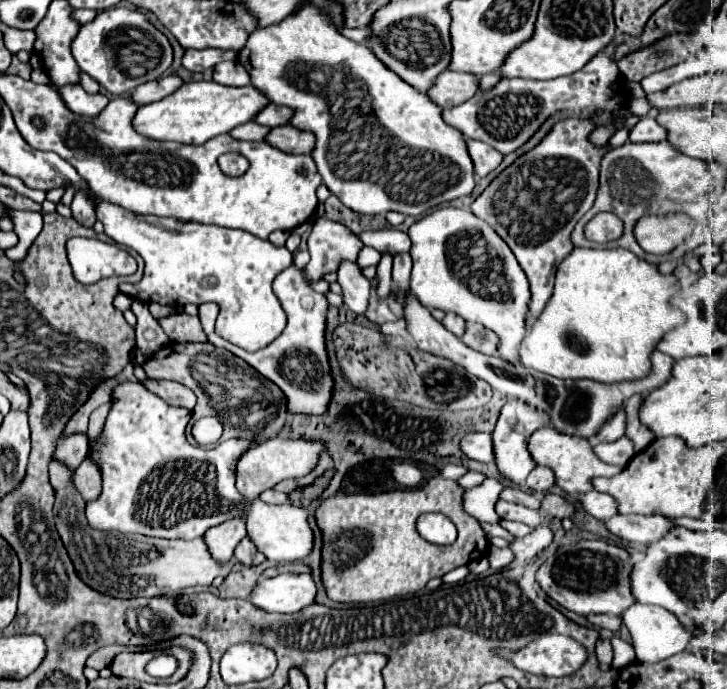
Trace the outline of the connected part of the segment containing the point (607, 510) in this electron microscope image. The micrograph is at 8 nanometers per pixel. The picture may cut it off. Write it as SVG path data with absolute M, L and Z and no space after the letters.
M587 492L587 494L581 494L581 496L577 496L579 498L579 502L583 504L583 508L591 514L591 516L595 516L595 518L599 518L599 520L609 520L611 516L615 516L615 514L619 514L619 504L615 502L615 498L611 498L609 494L603 494L603 492Z

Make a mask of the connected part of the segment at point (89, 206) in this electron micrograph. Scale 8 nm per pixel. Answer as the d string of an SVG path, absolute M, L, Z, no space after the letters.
M77 190L75 196L73 196L73 202L71 202L71 210L73 210L73 218L83 224L83 226L93 226L97 216L95 216L95 202L93 198L89 196L89 190Z

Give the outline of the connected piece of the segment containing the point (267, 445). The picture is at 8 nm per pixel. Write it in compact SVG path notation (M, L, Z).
M275 436L273 440L265 440L257 446L253 446L251 450L247 450L247 454L243 454L243 458L239 460L237 466L237 490L241 492L243 498L259 498L259 494L267 488L273 488L275 484L279 484L281 480L287 478L301 478L307 476L319 462L319 456L325 450L323 440L295 440L291 436Z

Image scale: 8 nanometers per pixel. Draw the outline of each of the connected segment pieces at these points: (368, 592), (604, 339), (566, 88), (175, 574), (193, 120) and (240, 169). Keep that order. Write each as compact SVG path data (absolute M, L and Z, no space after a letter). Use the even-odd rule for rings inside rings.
M441 476L431 478L419 488L389 490L381 494L337 494L321 502L315 512L317 524L323 530L323 582L331 600L348 604L378 604L381 600L392 600L408 594L415 594L425 588L431 578L443 576L457 566L465 566L471 560L479 560L487 554L487 538L477 518L463 510L463 494L455 480L445 480ZM425 512L441 512L457 524L457 540L449 546L439 546L423 540L415 528L415 522Z
M575 248L557 268L557 276L555 276L555 292L551 296L551 300L547 302L545 310L541 312L541 316L537 318L537 322L533 324L529 336L523 340L523 346L521 346L521 362L525 366L531 366L543 374L549 374L549 376L555 376L555 378L561 378L561 380L579 380L579 378L589 378L589 380L597 380L597 382L603 382L603 384L615 384L615 382L633 382L633 380L641 380L645 376L651 374L651 352L657 348L657 344L661 342L661 338L675 326L683 324L685 322L685 314L671 306L669 300L675 296L679 288L679 278L675 274L669 274L669 276L663 276L659 272L659 268L655 264L649 264L649 262L643 262L639 256L631 254L629 250L625 248Z
M605 50L603 54L597 54L587 66L583 66L583 70L555 78L553 82L503 78L491 90L479 92L467 102L443 110L443 120L457 128L463 136L487 142L501 154L509 154L521 144L525 144L537 132L537 128L557 110L575 108L579 116L583 114L589 118L599 110L603 110L605 116L609 112L613 114L615 110L619 110L627 102L627 94L623 88L619 92L611 90L609 86L615 82L621 82L621 74L617 70L617 64L609 58Z
M73 434L63 436L59 440L55 462L49 468L51 484L55 488L55 520L59 528L59 536L69 550L69 556L75 564L75 570L79 572L81 580L87 582L93 590L99 590L103 594L115 596L115 598L137 598L137 596L159 596L167 590L183 590L189 586L211 586L211 582L217 576L227 576L235 564L235 558L227 562L217 562L203 536L195 540L163 540L163 538L149 538L139 534L121 534L121 532L99 532L87 526L85 522L85 500L73 486L75 470L69 466L75 466L85 458L87 454L87 436L85 434Z
M205 80L187 82L173 96L141 106L133 118L133 126L135 130L139 130L139 134L153 140L179 142L179 144L203 144L213 136L227 134L235 126L251 122L267 104L271 104L271 100L251 84L235 88L235 86L223 86L223 84L205 82Z
M229 152L229 154L219 156L219 166L229 176L241 176L249 168L249 162L243 156Z

